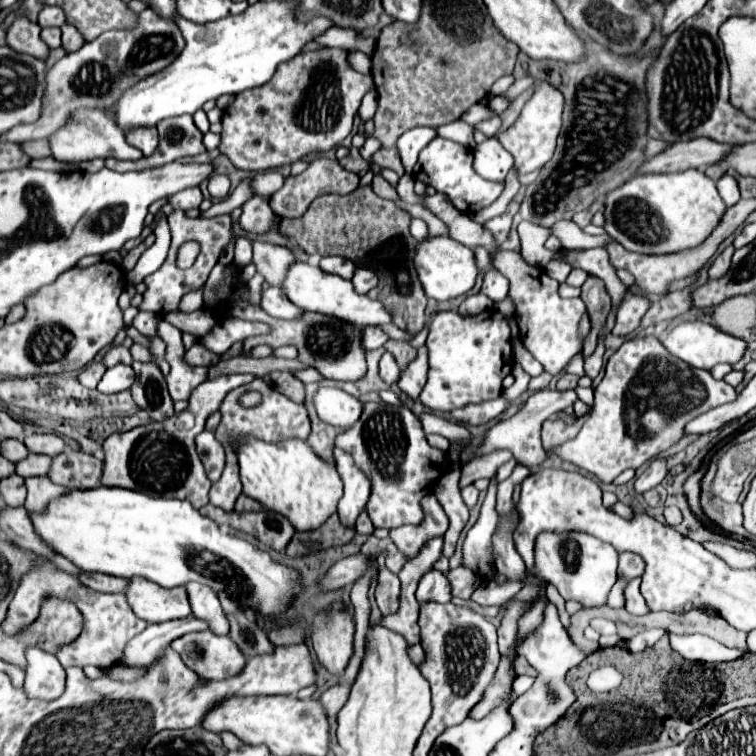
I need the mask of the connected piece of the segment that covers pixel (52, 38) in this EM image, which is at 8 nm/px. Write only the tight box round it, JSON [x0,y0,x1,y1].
[41,27,61,49]

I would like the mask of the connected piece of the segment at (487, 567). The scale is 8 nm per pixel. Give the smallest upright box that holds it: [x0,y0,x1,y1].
[461,483,507,583]

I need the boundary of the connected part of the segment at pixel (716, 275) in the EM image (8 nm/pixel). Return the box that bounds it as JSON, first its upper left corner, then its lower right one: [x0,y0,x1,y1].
[709,245,735,279]

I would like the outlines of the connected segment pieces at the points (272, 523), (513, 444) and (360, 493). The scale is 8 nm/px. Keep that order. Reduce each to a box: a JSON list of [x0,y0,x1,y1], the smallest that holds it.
[[199,505,295,551],[479,389,577,465],[333,449,371,527]]

